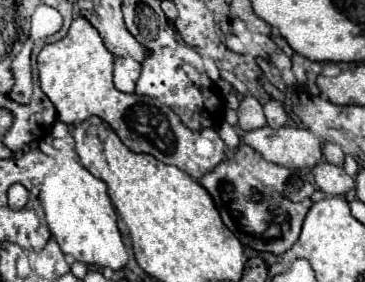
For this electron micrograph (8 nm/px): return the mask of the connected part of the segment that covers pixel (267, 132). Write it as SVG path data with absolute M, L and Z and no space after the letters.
M262 126L246 132L242 140L266 160L288 168L312 168L322 160L322 140L306 128Z

